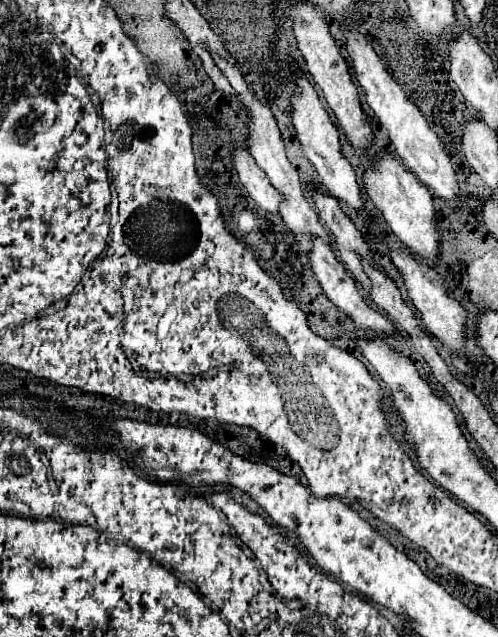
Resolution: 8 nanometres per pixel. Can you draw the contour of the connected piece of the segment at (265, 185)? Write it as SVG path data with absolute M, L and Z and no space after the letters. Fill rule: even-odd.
M235 148L231 152L233 156L233 168L237 170L239 182L249 192L249 196L267 212L279 214L279 204L283 202L283 196L269 184L267 174L255 164L255 158L245 148Z

